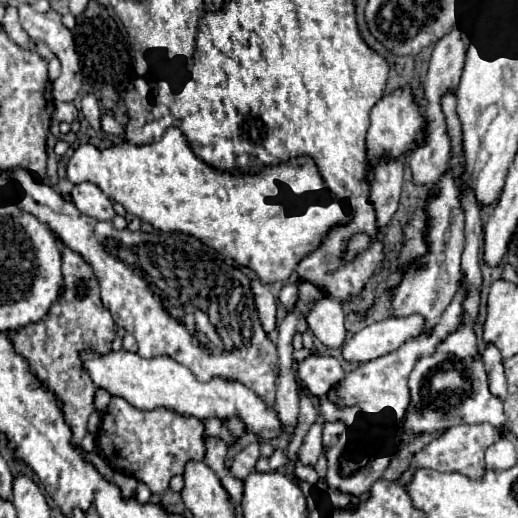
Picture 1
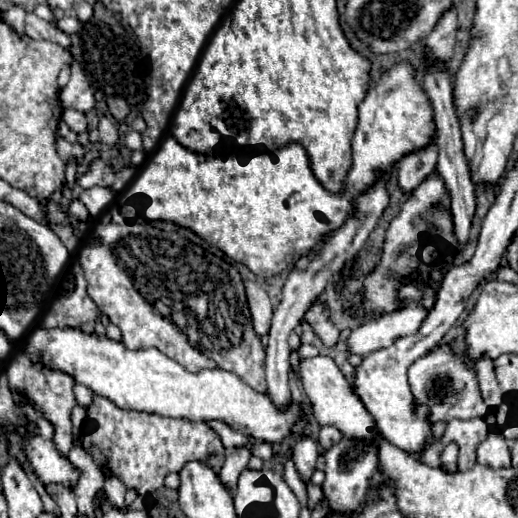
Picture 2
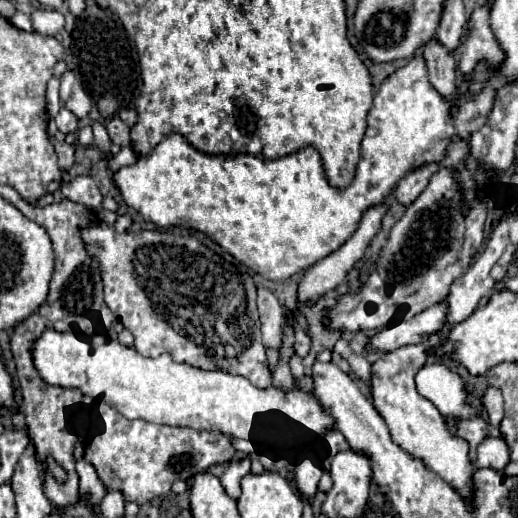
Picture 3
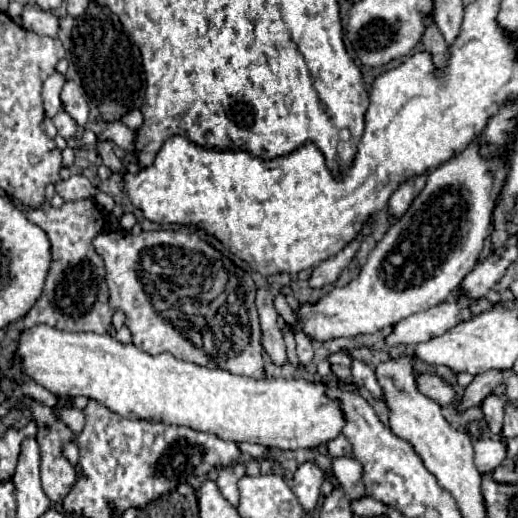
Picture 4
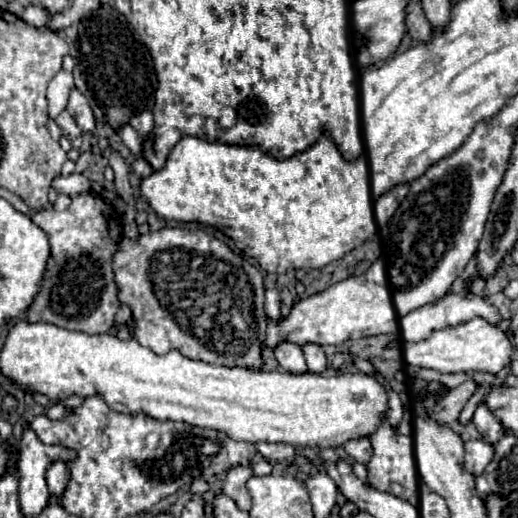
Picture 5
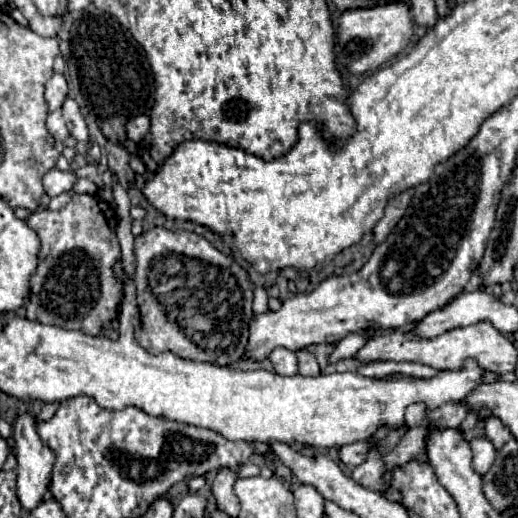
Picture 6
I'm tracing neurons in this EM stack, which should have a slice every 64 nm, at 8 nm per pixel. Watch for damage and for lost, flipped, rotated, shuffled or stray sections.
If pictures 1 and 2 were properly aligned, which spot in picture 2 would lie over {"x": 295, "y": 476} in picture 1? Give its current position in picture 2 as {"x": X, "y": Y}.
{"x": 291, "y": 474}

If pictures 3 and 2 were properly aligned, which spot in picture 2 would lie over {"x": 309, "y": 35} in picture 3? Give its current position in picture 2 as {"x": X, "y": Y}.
{"x": 295, "y": 27}

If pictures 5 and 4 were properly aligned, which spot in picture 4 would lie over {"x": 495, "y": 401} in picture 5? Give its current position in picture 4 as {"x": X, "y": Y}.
{"x": 504, "y": 400}

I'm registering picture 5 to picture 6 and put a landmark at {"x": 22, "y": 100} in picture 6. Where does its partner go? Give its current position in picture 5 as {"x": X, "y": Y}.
{"x": 27, "y": 100}

